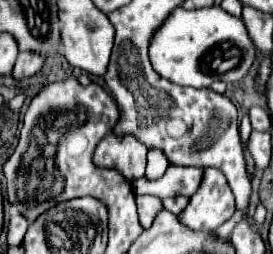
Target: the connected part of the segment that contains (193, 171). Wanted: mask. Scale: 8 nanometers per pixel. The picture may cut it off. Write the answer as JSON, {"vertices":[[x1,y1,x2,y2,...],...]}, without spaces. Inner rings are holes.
{"vertices":[[169,164,167,172,159,180,149,182,143,176,133,182,133,188,135,188,135,194,153,194,159,198,167,198,167,196,191,198,191,194,197,192,197,188,199,188,201,178,203,178,203,168]]}

